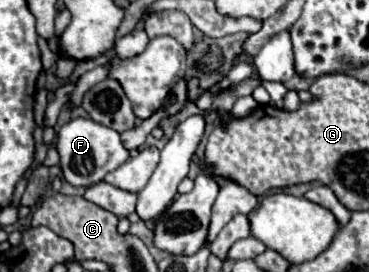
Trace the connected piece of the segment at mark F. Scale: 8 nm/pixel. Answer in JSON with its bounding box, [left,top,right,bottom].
[56,117,130,187]

